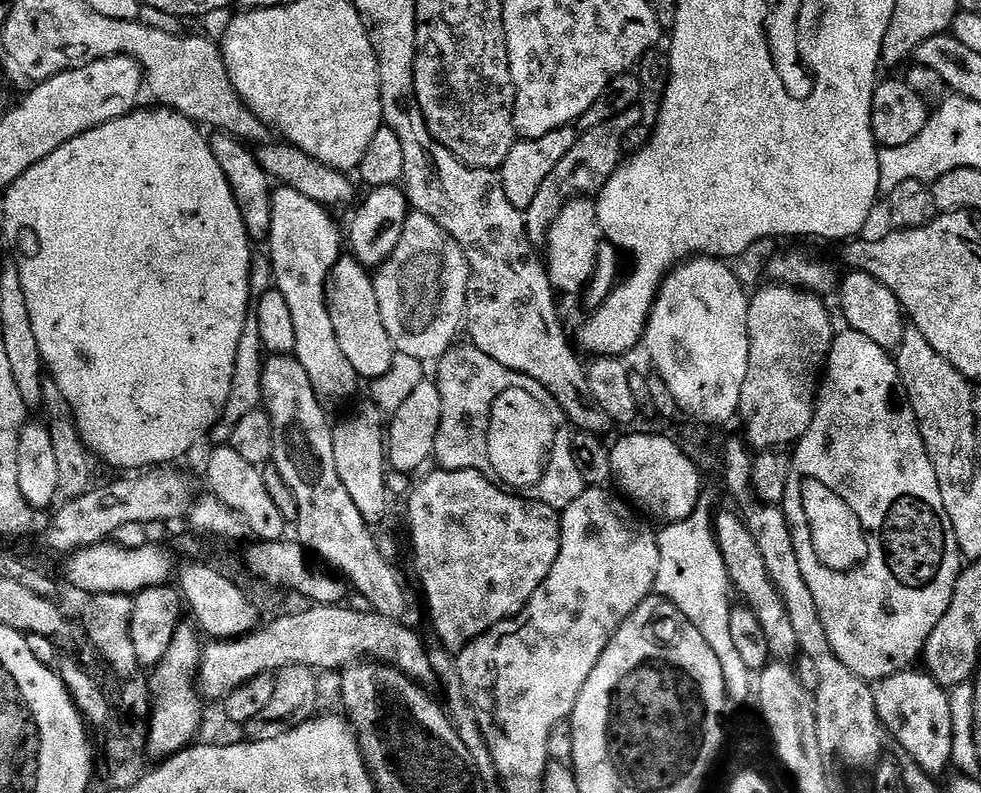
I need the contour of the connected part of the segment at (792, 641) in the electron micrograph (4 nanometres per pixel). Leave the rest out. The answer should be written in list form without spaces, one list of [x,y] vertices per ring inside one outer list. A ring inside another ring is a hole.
[[[716,512],[714,516],[716,541],[722,550],[722,558],[726,562],[728,579],[740,591],[743,603],[762,622],[762,631],[766,633],[766,642],[772,651],[772,660],[776,662],[792,662],[801,655],[798,646],[798,634],[790,623],[790,614],[786,614],[783,598],[778,594],[770,574],[766,570],[766,562],[762,562],[762,554],[758,551],[758,542],[744,525],[743,519],[732,512]]]

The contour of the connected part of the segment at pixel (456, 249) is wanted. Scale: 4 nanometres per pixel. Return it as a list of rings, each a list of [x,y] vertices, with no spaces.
[[[413,211],[402,230],[402,238],[398,238],[398,246],[394,246],[394,254],[390,254],[388,261],[380,265],[374,279],[378,310],[382,314],[386,334],[390,334],[392,339],[392,347],[399,355],[418,358],[421,362],[436,362],[457,343],[456,335],[459,332],[461,335],[468,311],[470,273],[464,249],[454,242],[454,238],[450,238],[450,234],[446,234],[446,230],[442,230],[442,226],[438,226],[438,222]]]

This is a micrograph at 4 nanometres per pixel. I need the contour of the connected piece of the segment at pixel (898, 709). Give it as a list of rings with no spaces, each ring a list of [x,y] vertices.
[[[905,670],[895,672],[879,681],[874,688],[874,706],[878,710],[878,718],[884,724],[884,729],[893,741],[929,776],[939,777],[939,772],[944,772],[952,764],[952,751],[954,750],[954,722],[950,714],[950,702],[952,697],[949,689],[941,688],[939,682],[927,671],[912,672],[916,670]]]

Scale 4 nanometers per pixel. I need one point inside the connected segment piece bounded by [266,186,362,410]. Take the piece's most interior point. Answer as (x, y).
(305, 243)

